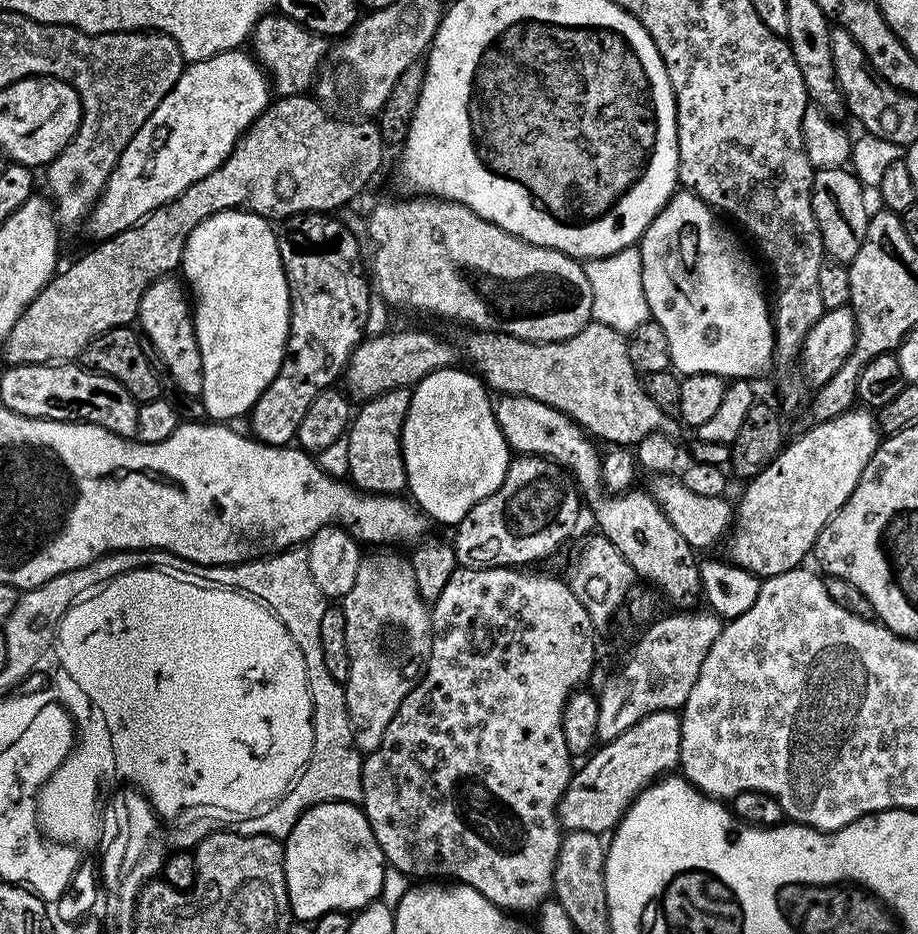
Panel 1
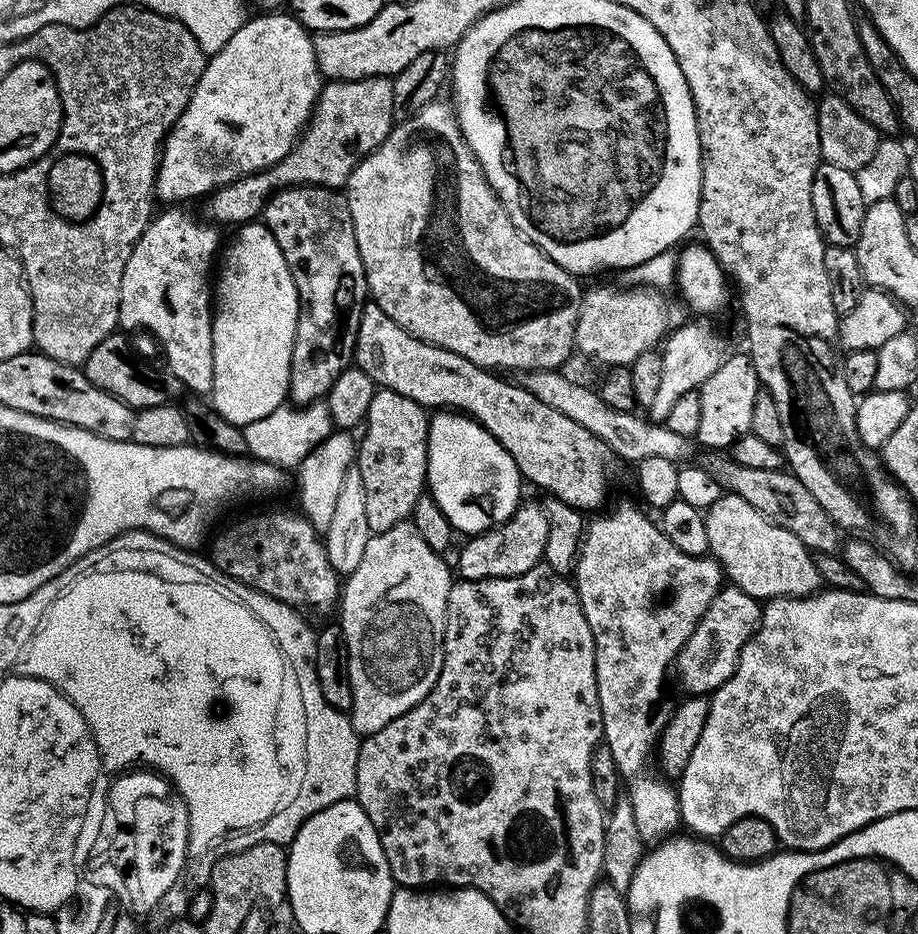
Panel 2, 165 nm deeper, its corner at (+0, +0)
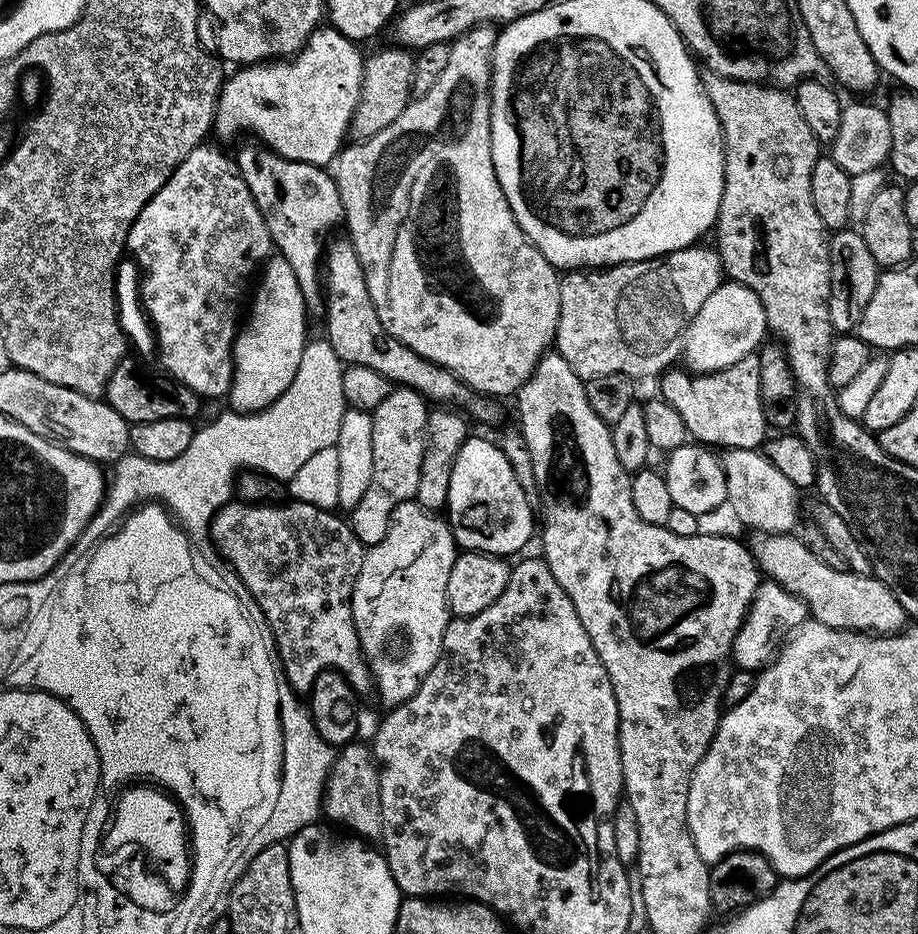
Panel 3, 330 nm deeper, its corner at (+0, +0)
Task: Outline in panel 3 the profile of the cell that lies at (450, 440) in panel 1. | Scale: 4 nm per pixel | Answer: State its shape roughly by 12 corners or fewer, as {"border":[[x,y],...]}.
{"border":[[499,443],[454,458],[448,527],[461,549],[515,557],[532,536]]}

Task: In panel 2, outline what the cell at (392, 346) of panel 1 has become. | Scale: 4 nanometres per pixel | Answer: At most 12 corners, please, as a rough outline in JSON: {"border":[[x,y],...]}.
{"border":[[563,371],[519,373],[521,388],[590,430],[613,457],[691,461],[667,423],[606,406]]}

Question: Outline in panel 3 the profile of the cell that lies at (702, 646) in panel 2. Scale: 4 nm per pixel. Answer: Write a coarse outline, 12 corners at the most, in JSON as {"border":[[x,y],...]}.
{"border":[[765,579],[732,643],[740,670],[771,664],[809,619],[798,597]]}

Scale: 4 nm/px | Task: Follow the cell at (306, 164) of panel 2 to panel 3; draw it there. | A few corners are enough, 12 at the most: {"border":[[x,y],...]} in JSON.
{"border":[[380,48],[364,62],[353,141],[386,130],[413,99],[416,57]]}

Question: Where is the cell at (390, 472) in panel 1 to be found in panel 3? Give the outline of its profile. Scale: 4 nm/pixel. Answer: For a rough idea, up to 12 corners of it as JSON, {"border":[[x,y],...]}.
{"border":[[393,387],[372,411],[374,474],[350,509],[354,534],[382,542],[415,500],[429,401]]}

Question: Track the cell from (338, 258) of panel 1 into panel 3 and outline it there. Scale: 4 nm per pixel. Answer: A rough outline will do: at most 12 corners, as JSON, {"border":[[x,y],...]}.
{"border":[[259,142],[238,170],[323,313],[322,257],[344,218],[335,175]]}

